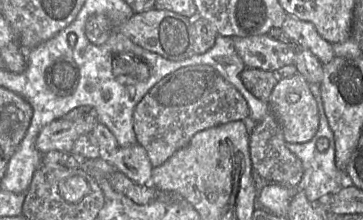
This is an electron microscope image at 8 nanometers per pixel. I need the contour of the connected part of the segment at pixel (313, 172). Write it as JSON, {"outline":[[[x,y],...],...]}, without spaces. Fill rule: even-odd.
{"outline":[[[309,83],[309,89],[317,102],[319,112],[319,128],[315,136],[309,142],[286,142],[286,146],[296,157],[300,159],[303,165],[303,177],[297,188],[300,188],[304,191],[307,199],[311,203],[319,203],[343,187],[347,183],[347,175],[344,171],[339,170],[335,164],[334,135],[325,115],[323,101],[320,93],[320,85],[317,83]],[[319,138],[326,138],[329,141],[329,146],[325,151],[319,151],[316,148],[316,142]]]}

